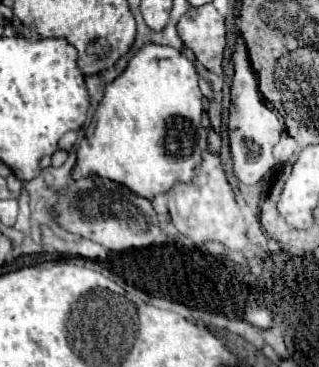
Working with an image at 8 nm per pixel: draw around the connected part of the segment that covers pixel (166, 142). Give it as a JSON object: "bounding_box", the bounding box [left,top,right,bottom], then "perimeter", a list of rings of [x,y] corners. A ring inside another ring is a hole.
{"bounding_box":[72,43,208,199],"perimeter":[[[156,43],[144,45],[144,47],[142,47],[140,51],[136,51],[134,57],[128,61],[126,69],[124,69],[112,83],[106,85],[104,99],[100,101],[98,109],[94,111],[92,123],[86,127],[84,139],[78,143],[78,149],[76,149],[78,163],[76,163],[76,167],[74,167],[74,171],[72,171],[72,177],[74,177],[74,179],[80,179],[80,177],[84,177],[84,175],[88,175],[88,173],[96,173],[96,175],[100,175],[100,177],[108,177],[108,179],[112,179],[112,181],[124,183],[124,185],[128,185],[136,195],[148,197],[148,199],[156,197],[158,193],[166,193],[166,191],[168,191],[174,183],[178,183],[178,181],[190,181],[190,179],[192,179],[192,173],[194,173],[194,167],[196,167],[198,161],[200,161],[202,151],[208,149],[208,133],[206,133],[206,129],[202,129],[202,125],[200,125],[202,111],[204,111],[204,107],[202,107],[202,93],[200,93],[200,87],[198,87],[198,73],[196,73],[196,69],[194,69],[194,65],[192,65],[178,49],[174,49],[174,47],[156,45]]]}

